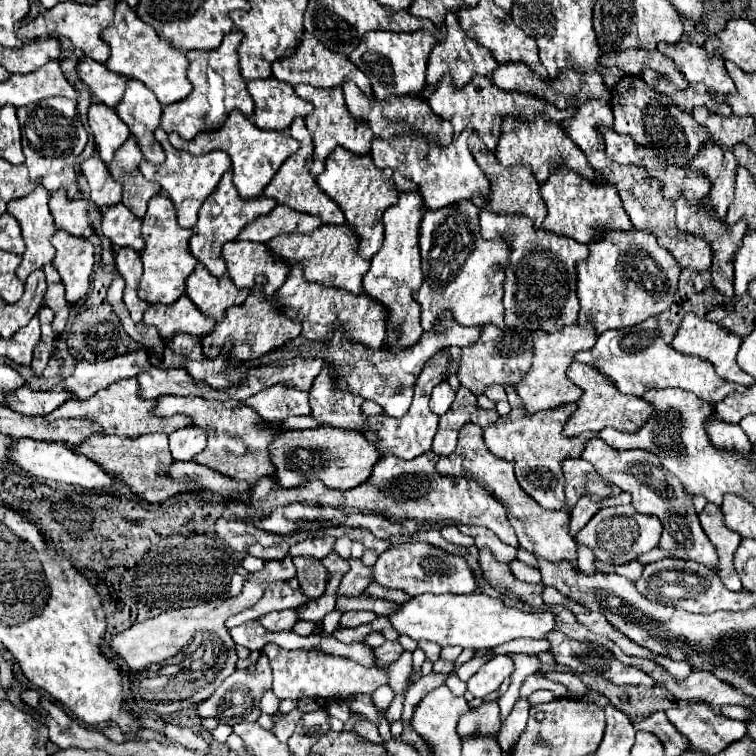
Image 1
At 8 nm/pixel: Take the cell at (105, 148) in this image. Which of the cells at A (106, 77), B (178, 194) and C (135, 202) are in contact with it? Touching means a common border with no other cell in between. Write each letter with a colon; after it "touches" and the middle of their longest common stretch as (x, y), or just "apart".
A: touches (104, 105)
B: apart
C: touches (117, 149)

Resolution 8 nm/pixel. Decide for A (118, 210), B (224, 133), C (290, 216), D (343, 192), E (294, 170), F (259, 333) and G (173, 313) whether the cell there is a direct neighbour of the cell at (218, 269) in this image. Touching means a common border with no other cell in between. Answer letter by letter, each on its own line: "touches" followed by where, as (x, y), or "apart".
A: apart
B: touches (246, 199)
C: touches (255, 219)
D: apart
E: touches (270, 197)
F: apart
G: apart

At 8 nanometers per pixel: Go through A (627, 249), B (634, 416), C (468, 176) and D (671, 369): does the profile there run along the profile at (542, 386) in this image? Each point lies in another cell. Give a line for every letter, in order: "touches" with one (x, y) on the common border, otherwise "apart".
A: touches (591, 325)
B: touches (573, 382)
C: apart
D: touches (586, 349)

